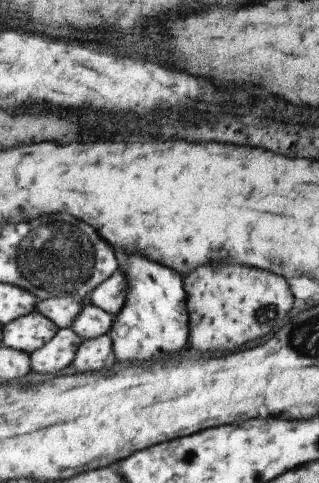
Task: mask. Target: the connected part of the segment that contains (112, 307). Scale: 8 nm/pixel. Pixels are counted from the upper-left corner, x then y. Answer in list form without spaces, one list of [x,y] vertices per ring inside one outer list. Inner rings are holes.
[[[118,269],[89,294],[89,302],[115,317],[124,306],[127,294],[126,276]]]

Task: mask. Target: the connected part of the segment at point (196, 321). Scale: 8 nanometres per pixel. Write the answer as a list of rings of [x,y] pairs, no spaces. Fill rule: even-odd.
[[[200,266],[186,276],[184,290],[190,314],[190,346],[200,352],[234,352],[248,342],[280,330],[294,304],[294,296],[284,278],[248,266]]]

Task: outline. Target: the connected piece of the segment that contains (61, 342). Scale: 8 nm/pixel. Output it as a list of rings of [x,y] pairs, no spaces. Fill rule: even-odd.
[[[70,327],[59,329],[44,346],[30,353],[31,370],[42,374],[56,374],[68,368],[84,342]]]

